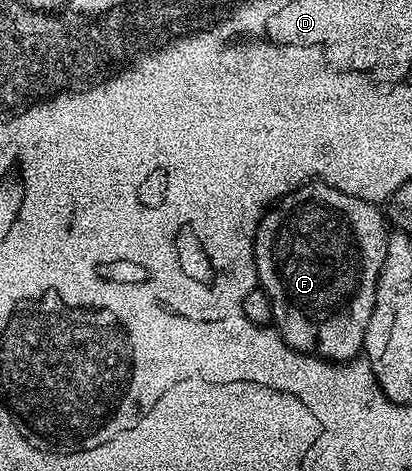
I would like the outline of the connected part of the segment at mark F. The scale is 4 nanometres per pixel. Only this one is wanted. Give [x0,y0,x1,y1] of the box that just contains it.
[254,182,387,362]

